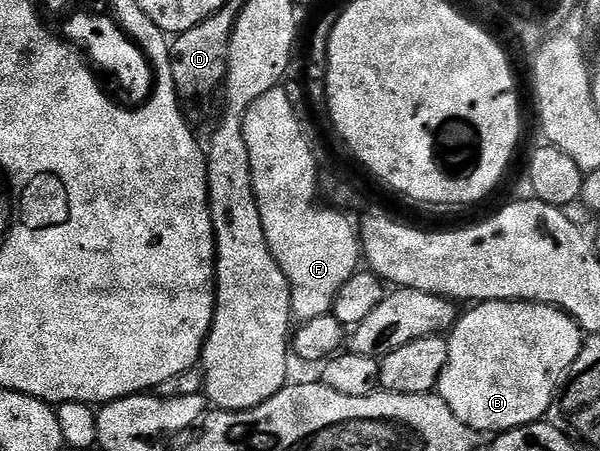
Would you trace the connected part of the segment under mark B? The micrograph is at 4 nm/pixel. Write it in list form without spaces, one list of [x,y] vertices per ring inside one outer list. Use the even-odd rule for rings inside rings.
[[[483,301],[466,309],[469,310],[466,313],[464,310],[458,316],[451,332],[448,334],[447,363],[437,380],[435,390],[437,396],[443,399],[443,403],[447,403],[447,407],[451,407],[455,419],[459,419],[469,429],[481,435],[484,435],[484,433],[489,433],[488,435],[505,433],[509,429],[518,429],[524,425],[530,425],[542,420],[548,414],[553,398],[556,397],[562,381],[568,377],[570,367],[575,363],[575,359],[579,359],[579,351],[583,344],[581,326],[577,324],[572,315],[564,313],[562,309],[557,309],[553,305],[540,305],[534,301]]]

